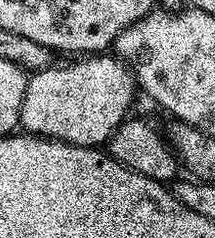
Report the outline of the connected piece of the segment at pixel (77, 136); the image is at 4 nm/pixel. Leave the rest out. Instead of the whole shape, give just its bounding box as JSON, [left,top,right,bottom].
[18,52,136,147]

